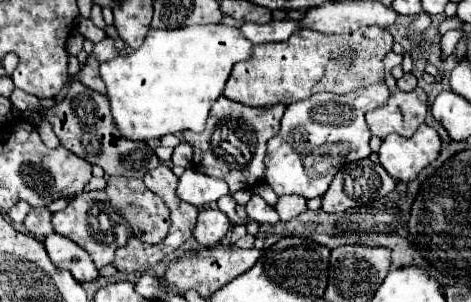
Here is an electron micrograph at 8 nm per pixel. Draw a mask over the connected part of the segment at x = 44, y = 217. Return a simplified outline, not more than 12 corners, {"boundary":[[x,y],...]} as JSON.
{"boundary":[[31,209],[25,227],[37,239],[51,235],[49,209]]}

